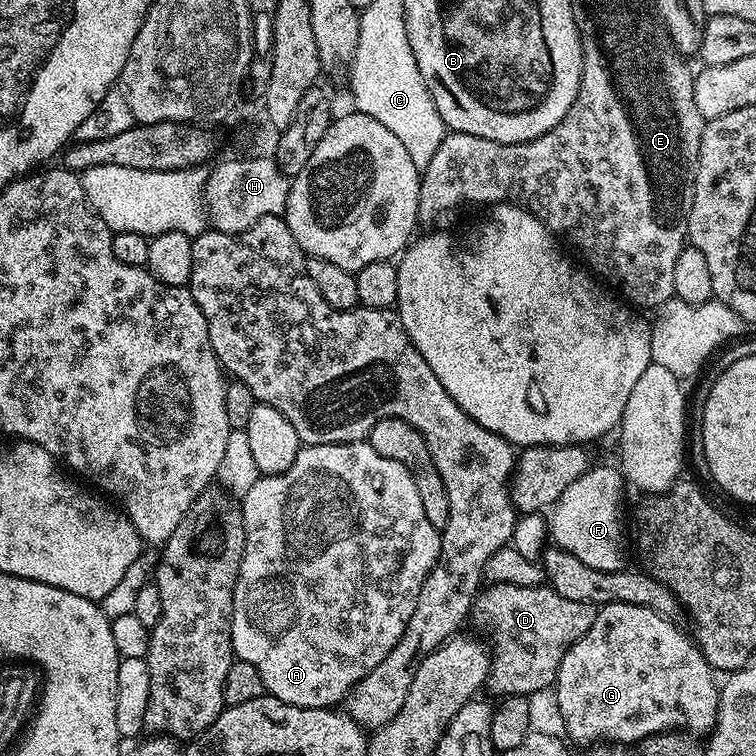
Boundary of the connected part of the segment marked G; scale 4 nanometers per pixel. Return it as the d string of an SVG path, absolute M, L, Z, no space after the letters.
M605 604L594 618L594 626L570 646L562 666L558 666L554 693L556 708L564 719L567 739L573 745L591 746L601 742L632 746L648 736L679 730L689 734L711 733L716 726L720 689L714 669L688 636L669 617L646 606Z

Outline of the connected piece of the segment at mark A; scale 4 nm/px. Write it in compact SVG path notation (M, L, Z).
M367 442L350 444L310 444L301 447L298 458L282 474L261 476L250 486L250 490L242 497L244 510L244 553L240 563L240 573L234 586L234 602L232 603L232 650L235 659L250 662L254 670L262 676L265 693L290 706L303 708L331 708L339 705L352 687L402 638L406 626L410 622L410 614L414 614L414 606L418 606L418 594L422 590L422 582L430 574L440 556L441 529L435 528L426 518L426 510L422 510L422 498L418 498L418 486L414 486L414 478L398 462L390 458L382 458L378 450Z

